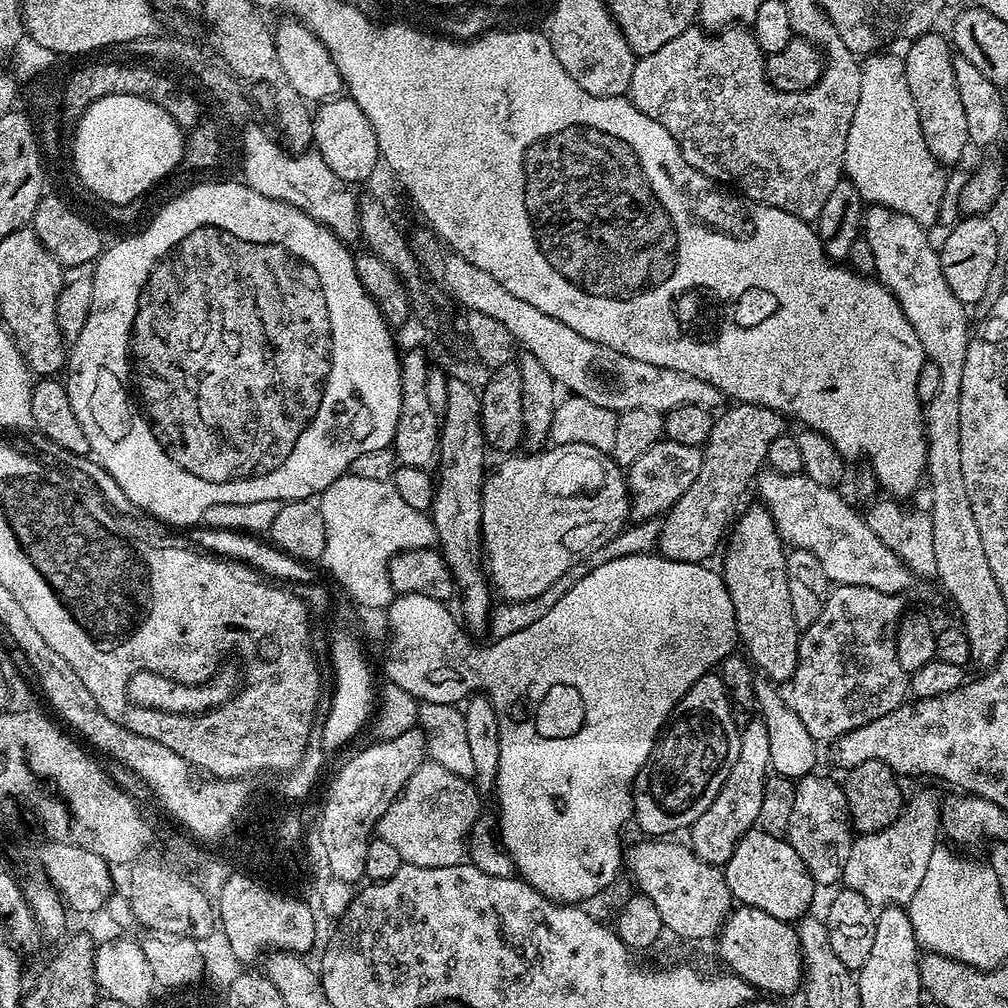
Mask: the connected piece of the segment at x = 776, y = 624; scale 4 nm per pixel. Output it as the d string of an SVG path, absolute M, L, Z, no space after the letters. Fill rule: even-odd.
M759 502L753 504L753 508L745 507L739 513L731 529L730 540L732 536L735 544L724 556L722 575L730 602L734 602L736 634L742 648L745 648L743 651L751 663L765 671L770 679L788 682L798 662L801 633L794 622L790 585L786 583L788 552L770 510Z

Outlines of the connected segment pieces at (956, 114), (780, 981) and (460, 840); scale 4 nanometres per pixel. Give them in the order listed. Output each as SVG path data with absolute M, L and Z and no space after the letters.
M933 30L911 41L907 45L908 53L903 53L902 59L906 86L910 86L910 94L918 110L922 138L936 161L942 166L949 166L948 164L956 164L963 158L964 151L970 148L970 141L965 111L962 110L962 101L958 98L958 86L954 83L953 45L947 35L939 36L938 33L939 31Z
M733 907L724 925L720 927L720 956L729 973L740 976L753 989L771 994L776 998L785 998L801 987L804 979L804 956L800 952L800 937L797 929L787 920L779 920L766 910Z
M425 762L414 770L403 793L380 813L374 832L398 850L403 863L419 868L454 866L465 859L468 836L481 815L480 799L481 793L471 779Z

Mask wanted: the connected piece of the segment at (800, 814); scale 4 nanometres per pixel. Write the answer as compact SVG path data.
M811 774L795 781L796 793L786 839L817 886L841 883L846 858L854 839L854 829L848 818L846 794L839 783L828 776Z

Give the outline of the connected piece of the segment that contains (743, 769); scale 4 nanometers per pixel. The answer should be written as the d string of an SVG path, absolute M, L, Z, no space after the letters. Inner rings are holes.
M756 718L740 728L738 762L730 766L726 782L718 790L714 802L692 823L690 847L702 862L722 866L728 861L737 842L757 827L759 806L762 805L764 784L770 777L769 735L763 719Z

